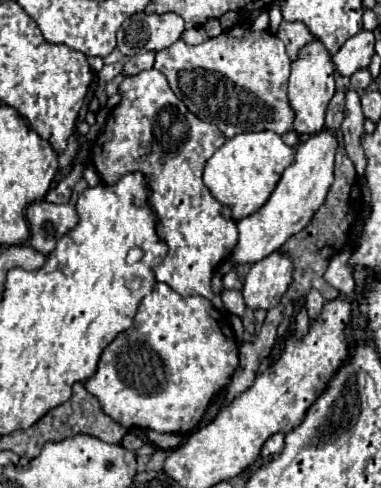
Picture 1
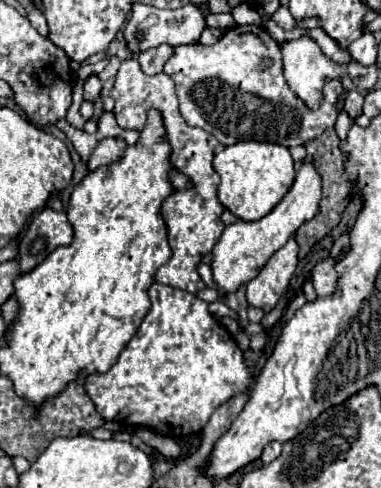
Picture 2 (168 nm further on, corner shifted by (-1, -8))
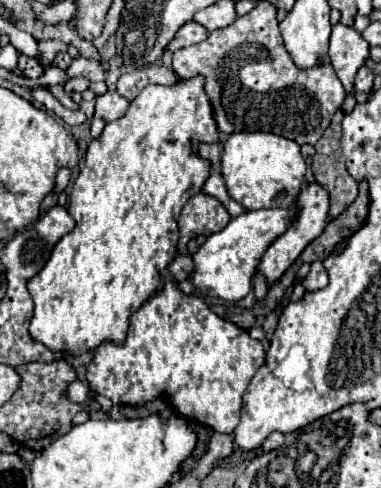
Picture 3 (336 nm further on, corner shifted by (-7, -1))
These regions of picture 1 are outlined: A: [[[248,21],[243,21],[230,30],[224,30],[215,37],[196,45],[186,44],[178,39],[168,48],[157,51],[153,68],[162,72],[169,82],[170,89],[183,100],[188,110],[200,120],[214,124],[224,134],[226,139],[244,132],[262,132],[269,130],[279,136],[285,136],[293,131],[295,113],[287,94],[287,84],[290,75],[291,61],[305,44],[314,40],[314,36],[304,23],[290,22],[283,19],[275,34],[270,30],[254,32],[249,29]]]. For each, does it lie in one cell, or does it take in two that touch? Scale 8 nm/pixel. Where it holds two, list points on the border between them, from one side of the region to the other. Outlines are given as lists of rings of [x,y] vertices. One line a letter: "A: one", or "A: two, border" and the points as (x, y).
A: two, border (275, 33), (283, 43), (285, 52), (291, 60)

